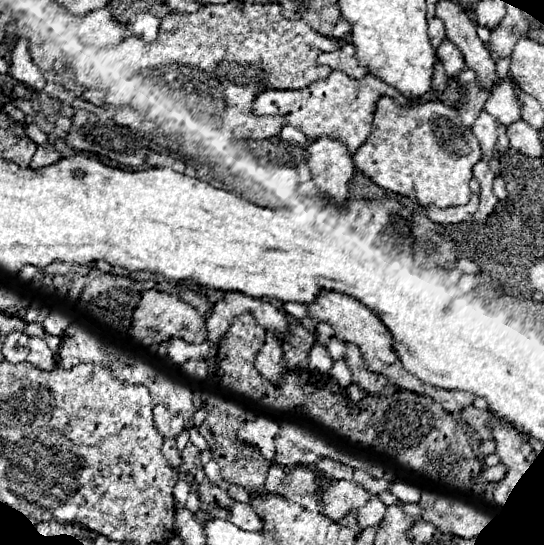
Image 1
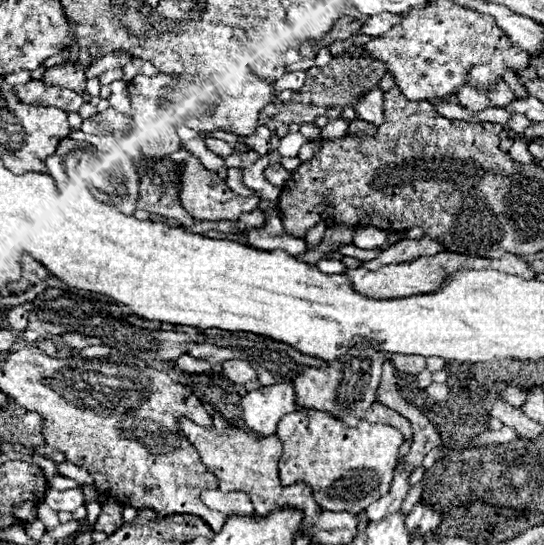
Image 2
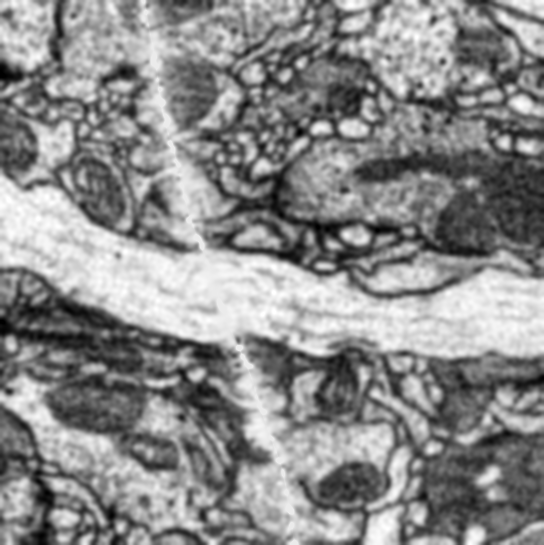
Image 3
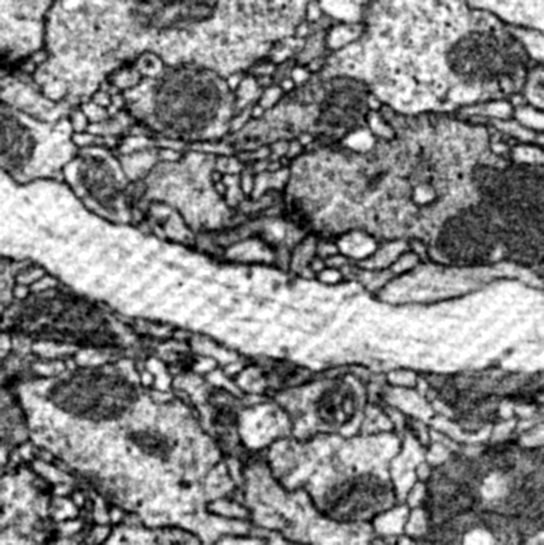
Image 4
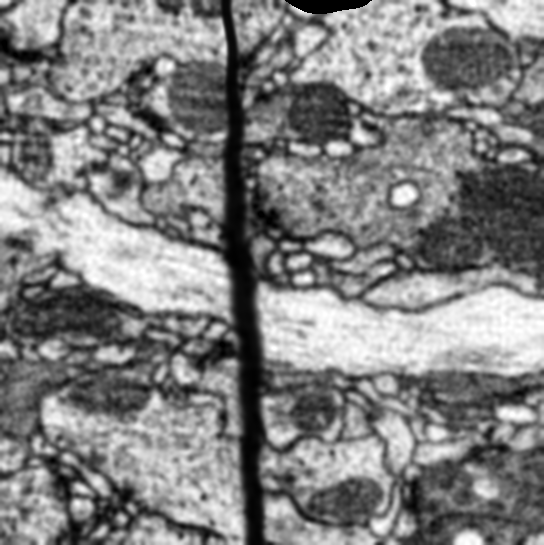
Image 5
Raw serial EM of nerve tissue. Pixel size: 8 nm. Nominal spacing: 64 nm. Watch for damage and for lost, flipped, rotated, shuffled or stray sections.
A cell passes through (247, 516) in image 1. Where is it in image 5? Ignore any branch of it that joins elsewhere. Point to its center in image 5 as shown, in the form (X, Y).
(306, 40)

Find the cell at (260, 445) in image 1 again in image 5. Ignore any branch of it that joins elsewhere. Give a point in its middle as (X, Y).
(362, 136)

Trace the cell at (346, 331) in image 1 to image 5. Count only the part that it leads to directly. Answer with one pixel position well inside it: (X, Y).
(411, 291)

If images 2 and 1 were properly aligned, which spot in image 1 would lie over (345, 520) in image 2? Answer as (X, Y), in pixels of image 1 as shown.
(460, 101)

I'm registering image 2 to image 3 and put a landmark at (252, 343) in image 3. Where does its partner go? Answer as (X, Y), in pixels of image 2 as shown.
(264, 345)

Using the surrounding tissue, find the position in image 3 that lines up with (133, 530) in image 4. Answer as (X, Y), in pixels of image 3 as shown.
(135, 539)

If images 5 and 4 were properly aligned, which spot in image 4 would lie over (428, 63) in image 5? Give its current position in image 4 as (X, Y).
(446, 62)

